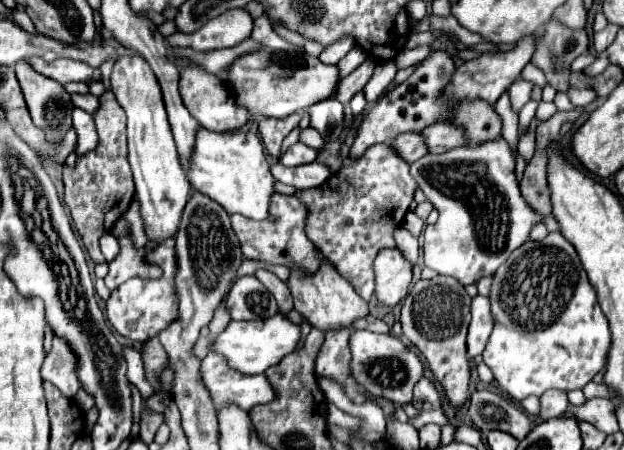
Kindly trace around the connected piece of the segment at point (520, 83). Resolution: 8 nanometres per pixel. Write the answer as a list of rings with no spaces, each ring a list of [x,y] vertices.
[[[519,77],[519,79],[507,89],[513,111],[519,111],[519,109],[531,99],[531,91],[533,91],[533,83],[527,81],[527,79],[523,79],[523,77]]]

